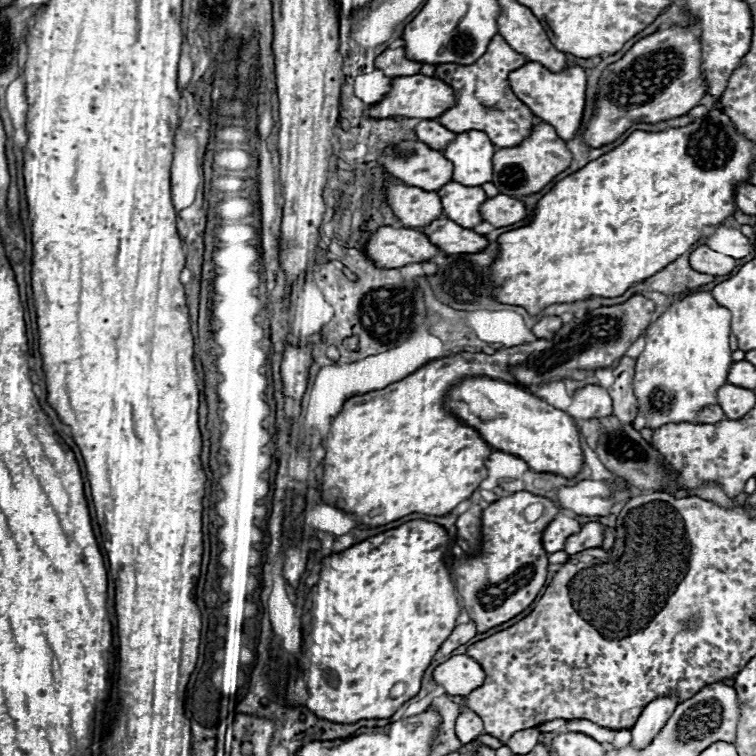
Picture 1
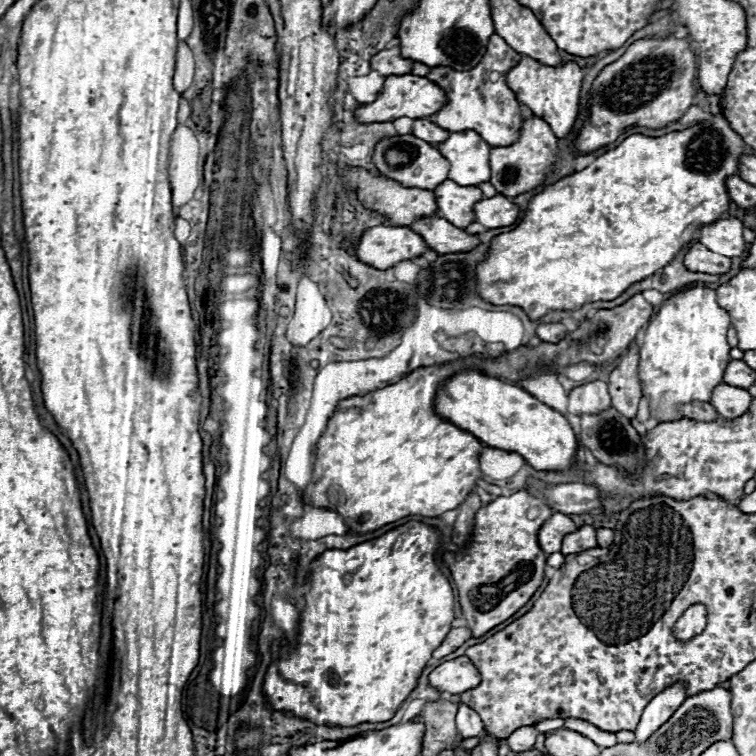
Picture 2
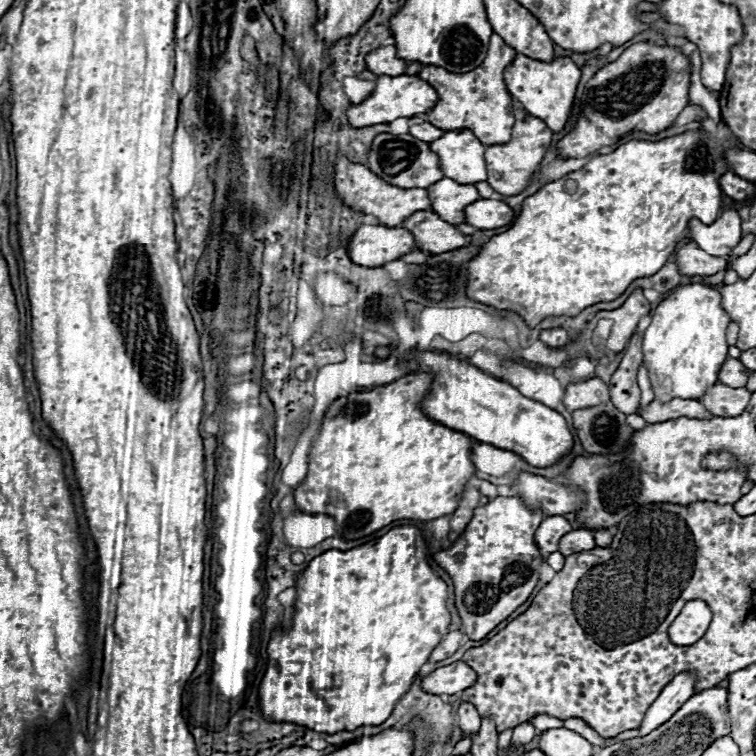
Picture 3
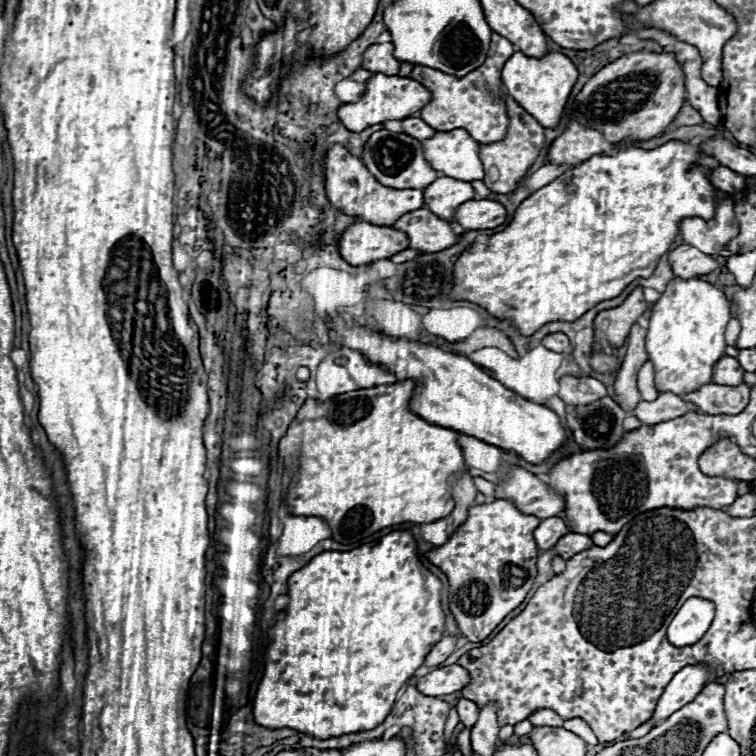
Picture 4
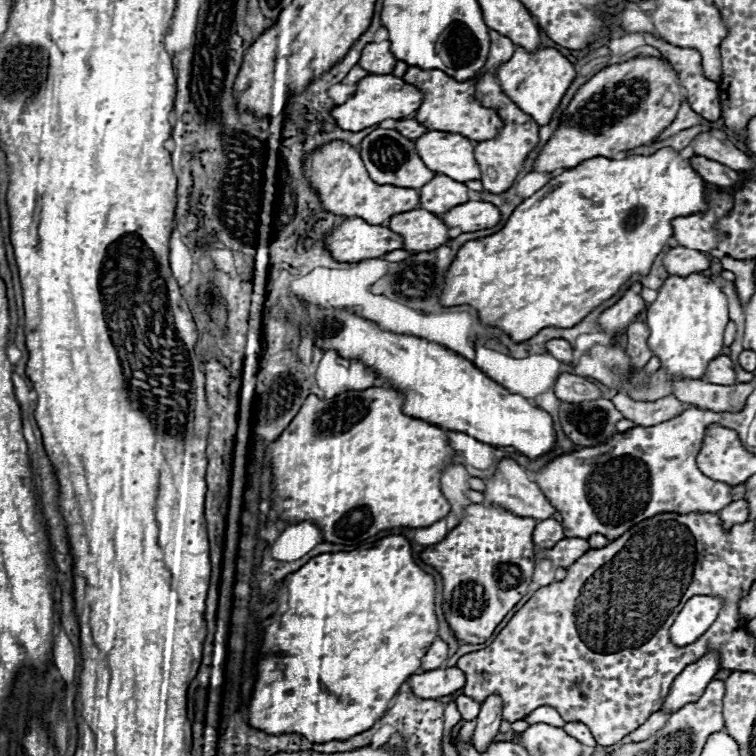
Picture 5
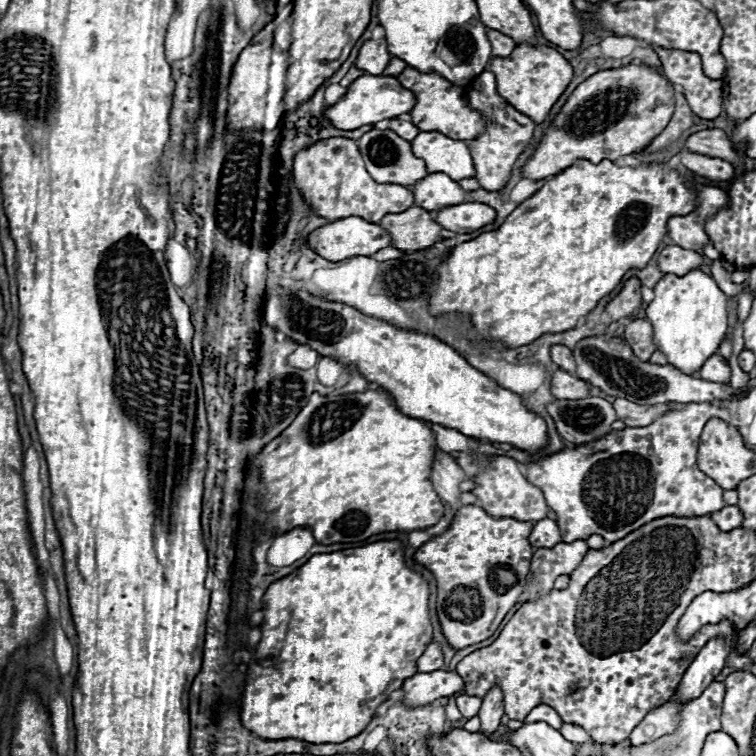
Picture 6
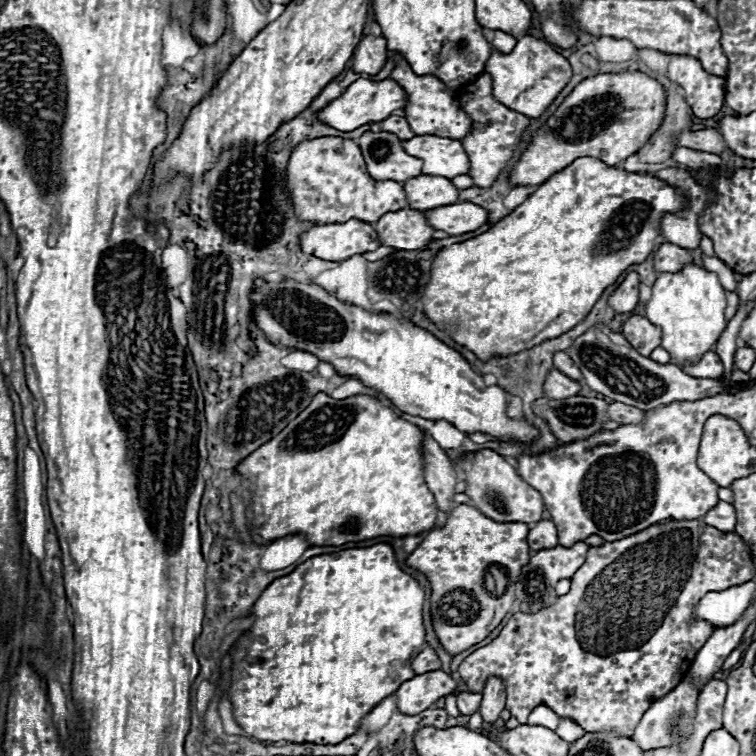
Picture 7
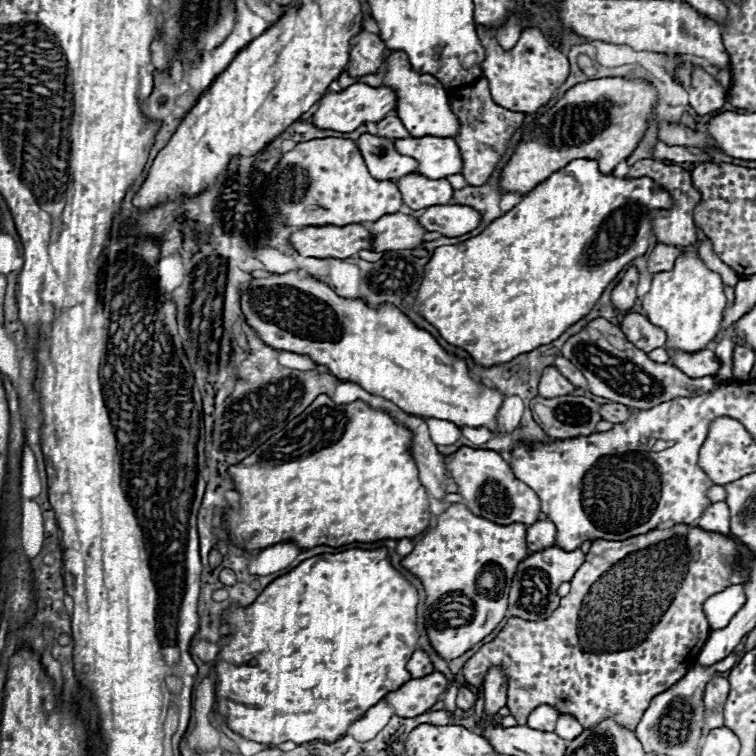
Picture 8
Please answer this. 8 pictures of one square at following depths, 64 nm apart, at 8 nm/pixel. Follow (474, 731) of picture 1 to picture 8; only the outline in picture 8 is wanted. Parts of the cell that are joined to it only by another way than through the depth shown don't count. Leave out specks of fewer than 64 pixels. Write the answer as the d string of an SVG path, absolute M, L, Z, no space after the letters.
M464 686L464 688L460 688L458 690L458 698L456 698L456 706L458 708L462 708L462 710L468 710L470 706L474 706L474 702L476 702L476 692L470 688L470 686Z

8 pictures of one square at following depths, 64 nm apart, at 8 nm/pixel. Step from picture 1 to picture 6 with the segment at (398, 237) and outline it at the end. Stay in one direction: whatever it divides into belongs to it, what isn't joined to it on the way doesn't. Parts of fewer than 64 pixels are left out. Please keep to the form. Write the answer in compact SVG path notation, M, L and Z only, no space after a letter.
M350 216L344 220L330 222L310 232L308 248L330 262L340 262L356 254L376 254L390 246L390 236L378 224L370 224L362 218Z

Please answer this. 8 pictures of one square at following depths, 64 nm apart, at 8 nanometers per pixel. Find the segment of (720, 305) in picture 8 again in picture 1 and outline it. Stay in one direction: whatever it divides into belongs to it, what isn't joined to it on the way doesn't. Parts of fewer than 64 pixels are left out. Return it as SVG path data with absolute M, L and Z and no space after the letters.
M706 290L692 292L680 300L674 300L660 314L660 318L648 326L644 334L646 336L644 352L636 360L634 390L638 398L638 410L644 412L646 422L652 430L660 428L662 424L698 422L696 410L700 406L716 404L716 390L724 386L728 370L732 366L732 350L728 346L728 334L730 334L730 312L722 308Z

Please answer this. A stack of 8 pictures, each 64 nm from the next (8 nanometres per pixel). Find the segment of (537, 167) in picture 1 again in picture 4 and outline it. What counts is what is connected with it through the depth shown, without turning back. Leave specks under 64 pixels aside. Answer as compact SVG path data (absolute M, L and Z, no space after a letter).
M500 92L498 98L506 104L506 112L510 118L506 138L500 142L492 144L480 144L480 160L484 164L484 184L494 192L494 194L510 194L518 182L526 176L528 166L536 160L536 156L542 150L544 144L544 126L540 126L524 108L520 108L508 94Z

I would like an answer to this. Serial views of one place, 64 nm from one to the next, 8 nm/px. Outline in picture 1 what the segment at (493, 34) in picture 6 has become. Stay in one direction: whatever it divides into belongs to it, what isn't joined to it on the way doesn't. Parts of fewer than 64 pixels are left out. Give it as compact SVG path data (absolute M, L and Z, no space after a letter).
M498 34L490 40L488 50L484 56L480 56L472 66L456 66L456 64L440 64L434 72L434 78L446 82L456 96L456 104L452 110L446 110L438 122L460 134L468 130L482 130L490 138L490 142L496 148L512 148L518 146L532 130L532 126L538 122L538 118L524 106L510 90L508 86L508 74L516 68L520 68L526 62L522 54L516 54L504 38Z

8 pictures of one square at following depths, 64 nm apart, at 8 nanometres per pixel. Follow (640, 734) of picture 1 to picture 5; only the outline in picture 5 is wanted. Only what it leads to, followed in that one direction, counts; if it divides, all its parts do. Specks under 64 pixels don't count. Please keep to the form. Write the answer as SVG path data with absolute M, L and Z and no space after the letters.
M706 652L702 658L698 658L694 664L686 666L682 674L676 678L662 710L676 712L680 706L688 702L696 702L708 682L714 680L716 672L720 670L720 654L718 652Z

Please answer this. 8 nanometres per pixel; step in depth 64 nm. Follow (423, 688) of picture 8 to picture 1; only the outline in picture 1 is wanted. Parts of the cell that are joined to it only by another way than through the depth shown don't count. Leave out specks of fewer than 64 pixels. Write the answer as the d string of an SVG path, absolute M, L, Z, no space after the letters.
M466 654L452 656L450 660L442 662L434 670L434 682L446 688L446 694L450 696L464 696L468 690L476 690L480 682L484 682L484 670L480 670L480 664L468 658Z

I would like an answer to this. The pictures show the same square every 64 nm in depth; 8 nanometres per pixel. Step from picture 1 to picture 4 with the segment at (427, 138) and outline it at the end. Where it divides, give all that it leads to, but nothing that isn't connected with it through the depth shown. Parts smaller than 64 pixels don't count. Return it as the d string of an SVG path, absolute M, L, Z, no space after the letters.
M406 118L406 120L402 120L402 130L404 130L404 134L408 134L408 136L412 136L412 138L416 138L416 140L424 140L424 138L430 138L436 130L432 130L424 120L420 120L420 118Z

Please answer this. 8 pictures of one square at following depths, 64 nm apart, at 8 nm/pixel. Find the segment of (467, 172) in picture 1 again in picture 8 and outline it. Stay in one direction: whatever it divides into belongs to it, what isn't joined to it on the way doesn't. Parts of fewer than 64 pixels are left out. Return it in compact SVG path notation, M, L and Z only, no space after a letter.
M400 138L394 142L396 150L418 162L418 174L438 180L452 174L460 174L462 156L452 138Z

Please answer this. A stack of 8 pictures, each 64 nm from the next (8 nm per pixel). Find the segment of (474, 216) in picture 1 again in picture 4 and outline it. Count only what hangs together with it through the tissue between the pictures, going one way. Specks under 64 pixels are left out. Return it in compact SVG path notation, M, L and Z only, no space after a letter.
M440 176L430 186L424 188L424 206L442 220L452 220L456 206L472 198L474 198L474 190L470 182L460 182L448 176Z

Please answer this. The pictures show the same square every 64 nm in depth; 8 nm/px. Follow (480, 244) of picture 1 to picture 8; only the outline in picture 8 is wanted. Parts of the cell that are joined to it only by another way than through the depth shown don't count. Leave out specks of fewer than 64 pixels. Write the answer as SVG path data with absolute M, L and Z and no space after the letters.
M386 214L384 218L366 224L372 234L372 250L388 252L388 250L412 250L422 244L422 236L426 230L416 222L410 214Z

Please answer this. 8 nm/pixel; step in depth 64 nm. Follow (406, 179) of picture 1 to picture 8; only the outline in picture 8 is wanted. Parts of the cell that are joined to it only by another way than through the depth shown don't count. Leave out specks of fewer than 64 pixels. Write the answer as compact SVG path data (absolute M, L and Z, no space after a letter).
M362 134L356 140L370 174L376 180L398 180L406 174L416 172L416 160L396 154L392 138L376 138L372 134Z

